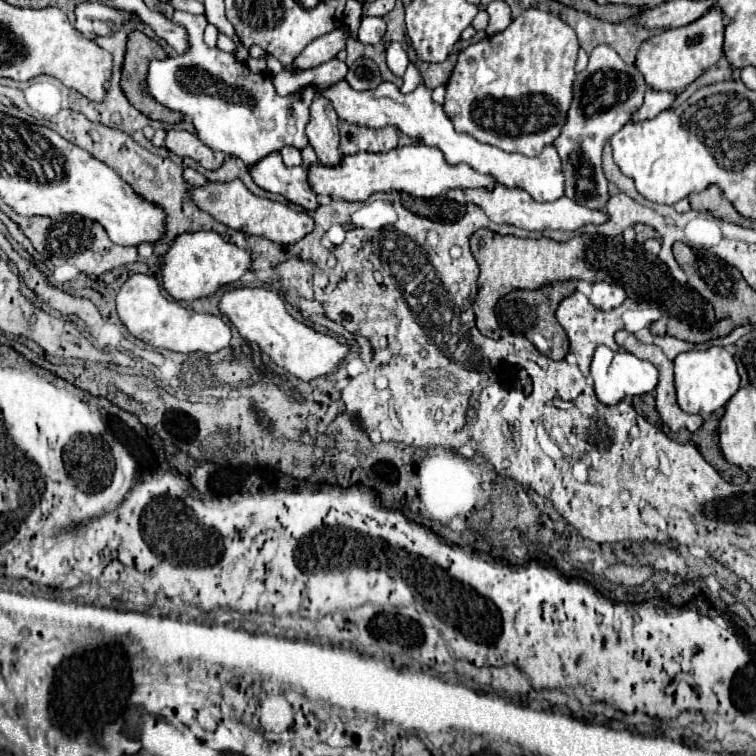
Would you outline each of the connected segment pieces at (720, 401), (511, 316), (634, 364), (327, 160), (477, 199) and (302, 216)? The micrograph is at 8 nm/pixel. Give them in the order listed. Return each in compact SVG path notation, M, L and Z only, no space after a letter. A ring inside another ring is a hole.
M712 346L708 350L688 350L678 354L674 358L674 374L676 374L678 406L684 412L700 416L708 416L716 408L722 408L740 386L740 376L736 372L734 358L722 346Z
M560 280L556 284L544 284L544 288L536 288L532 292L528 292L528 290L508 292L496 304L496 318L498 318L500 328L510 334L526 336L542 354L550 356L552 360L562 360L568 354L568 336L566 336L564 328L558 324L554 312L556 312L558 302L564 296L572 294L574 288L576 288L576 284L572 280Z
M604 344L598 346L596 352L594 352L592 366L590 366L590 376L594 380L596 398L606 406L612 406L612 404L616 404L624 398L632 398L632 396L652 392L658 384L658 372L650 362L636 358L634 354L630 354L626 350L614 352Z
M314 96L310 104L310 116L312 120L308 122L306 136L308 142L314 146L318 160L326 166L338 164L342 158L342 152L338 150L340 118L336 116L336 110L332 108L330 100L324 100L324 96Z
M496 182L496 188L488 190L488 188L460 188L460 190L452 190L446 192L446 196L450 200L456 200L460 204L466 202L474 202L480 208L484 208L486 216L496 222L496 224L514 224L518 228L524 230L546 230L546 228L554 228L554 230L578 230L584 224L600 224L606 222L606 216L600 210L590 210L584 208L580 204L576 204L574 200L562 196L556 202L536 202L532 200L532 196L524 190L508 190L502 184Z
M232 180L228 184L208 182L206 186L188 184L188 196L198 208L212 214L218 222L226 224L228 228L234 228L234 230L240 230L246 234L254 234L254 236L264 236L264 238L284 244L284 246L298 242L314 228L314 220L306 212L298 212L282 202L260 198L260 196L252 194L240 180Z

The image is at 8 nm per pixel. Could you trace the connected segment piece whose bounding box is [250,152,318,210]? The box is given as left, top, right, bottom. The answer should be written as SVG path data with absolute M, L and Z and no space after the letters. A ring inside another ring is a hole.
M270 152L264 160L250 166L250 176L260 188L282 194L292 204L300 204L306 210L318 206L316 194L306 180L306 170L302 166L286 166L280 152Z

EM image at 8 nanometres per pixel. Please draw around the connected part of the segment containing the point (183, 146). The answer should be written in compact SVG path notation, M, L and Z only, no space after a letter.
M168 130L166 148L172 154L178 154L182 158L188 156L188 158L200 162L208 170L216 170L224 162L224 152L214 152L212 148L202 144L196 134L192 134L188 130Z

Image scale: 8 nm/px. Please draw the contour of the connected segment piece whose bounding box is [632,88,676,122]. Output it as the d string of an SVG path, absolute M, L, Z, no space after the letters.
M652 88L646 90L646 96L644 96L644 104L642 108L632 116L632 122L638 122L638 120L648 120L648 118L654 118L656 114L668 110L676 100L676 94L674 92L656 92Z

